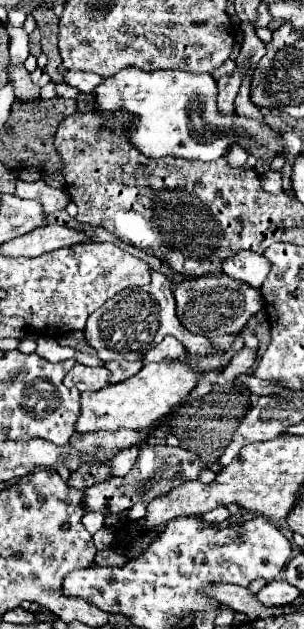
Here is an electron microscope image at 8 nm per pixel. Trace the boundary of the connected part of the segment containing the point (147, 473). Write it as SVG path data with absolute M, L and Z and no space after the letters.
M141 445L139 447L139 457L133 469L117 479L111 477L109 481L101 481L89 489L85 489L85 509L87 511L101 511L101 513L121 513L131 509L139 501L153 501L161 497L163 493L169 493L171 489L179 487L185 481L195 481L199 479L199 473L205 469L205 463L199 469L199 463L203 463L195 453L189 453L187 449L181 447L169 447L169 445Z

